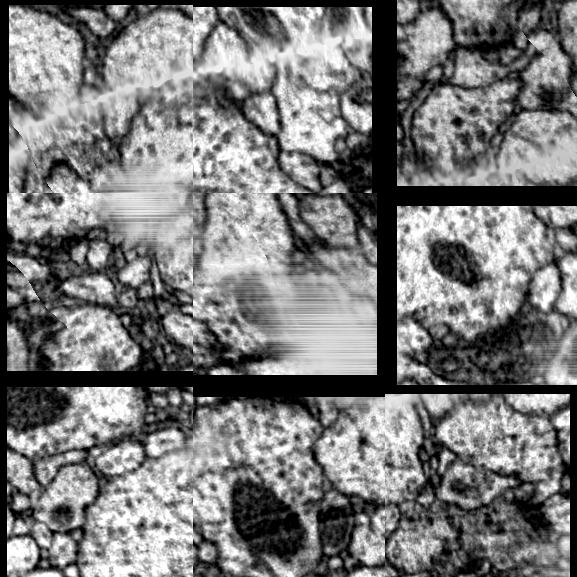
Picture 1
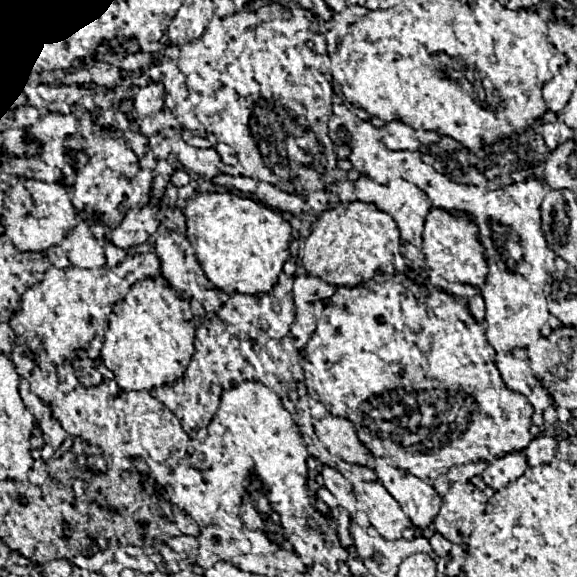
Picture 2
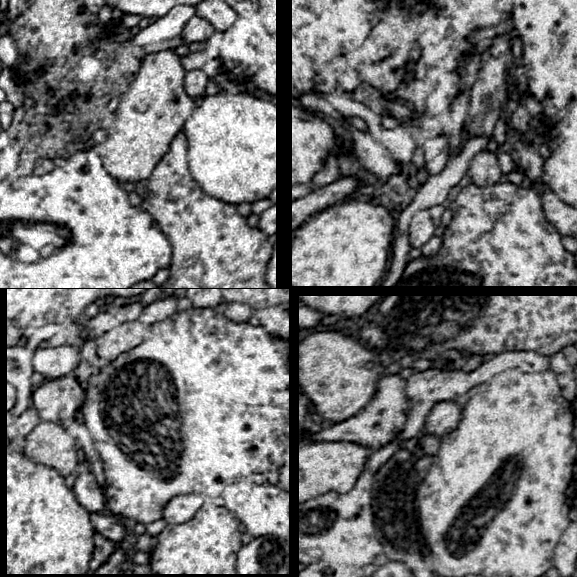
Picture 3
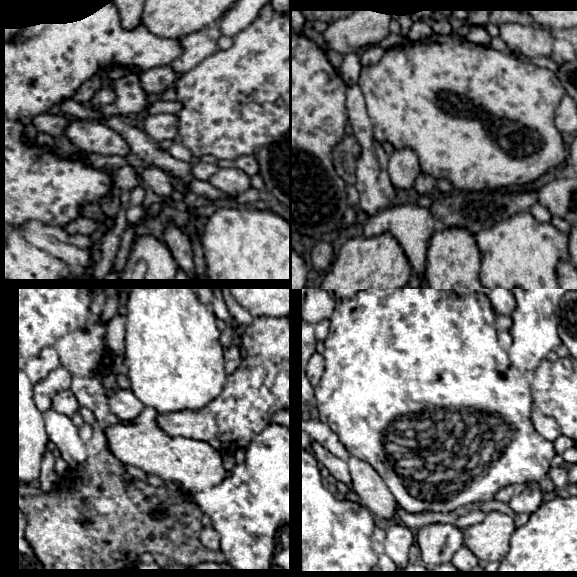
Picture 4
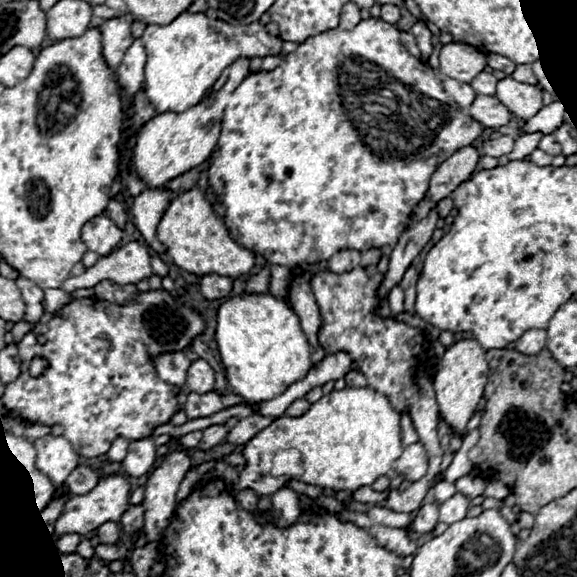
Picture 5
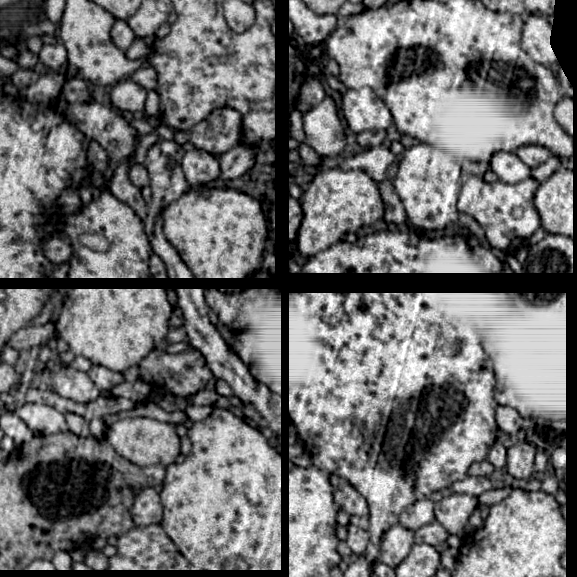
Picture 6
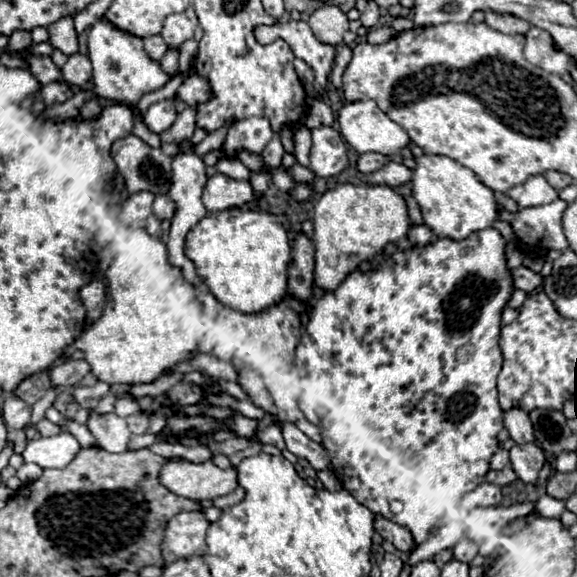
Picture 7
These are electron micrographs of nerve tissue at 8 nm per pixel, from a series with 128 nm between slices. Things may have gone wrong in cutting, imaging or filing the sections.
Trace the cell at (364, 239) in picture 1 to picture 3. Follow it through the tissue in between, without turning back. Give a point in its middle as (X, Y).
(56, 402)

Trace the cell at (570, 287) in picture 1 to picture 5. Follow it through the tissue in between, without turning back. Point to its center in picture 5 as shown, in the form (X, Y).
(70, 16)

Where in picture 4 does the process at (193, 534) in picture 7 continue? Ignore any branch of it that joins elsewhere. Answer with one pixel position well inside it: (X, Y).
(210, 540)

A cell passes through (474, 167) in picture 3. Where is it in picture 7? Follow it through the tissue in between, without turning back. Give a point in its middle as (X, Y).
(161, 117)

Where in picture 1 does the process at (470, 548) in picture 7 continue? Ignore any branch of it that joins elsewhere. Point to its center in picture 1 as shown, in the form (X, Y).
(43, 535)

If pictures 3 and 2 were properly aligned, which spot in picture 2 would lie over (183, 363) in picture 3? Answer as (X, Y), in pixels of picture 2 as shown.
(358, 380)

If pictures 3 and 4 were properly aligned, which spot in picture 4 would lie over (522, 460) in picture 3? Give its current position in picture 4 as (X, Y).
(441, 88)

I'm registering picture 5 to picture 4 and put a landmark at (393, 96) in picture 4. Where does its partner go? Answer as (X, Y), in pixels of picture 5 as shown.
(47, 257)

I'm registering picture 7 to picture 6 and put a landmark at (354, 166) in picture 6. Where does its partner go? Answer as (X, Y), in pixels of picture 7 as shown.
(369, 186)

